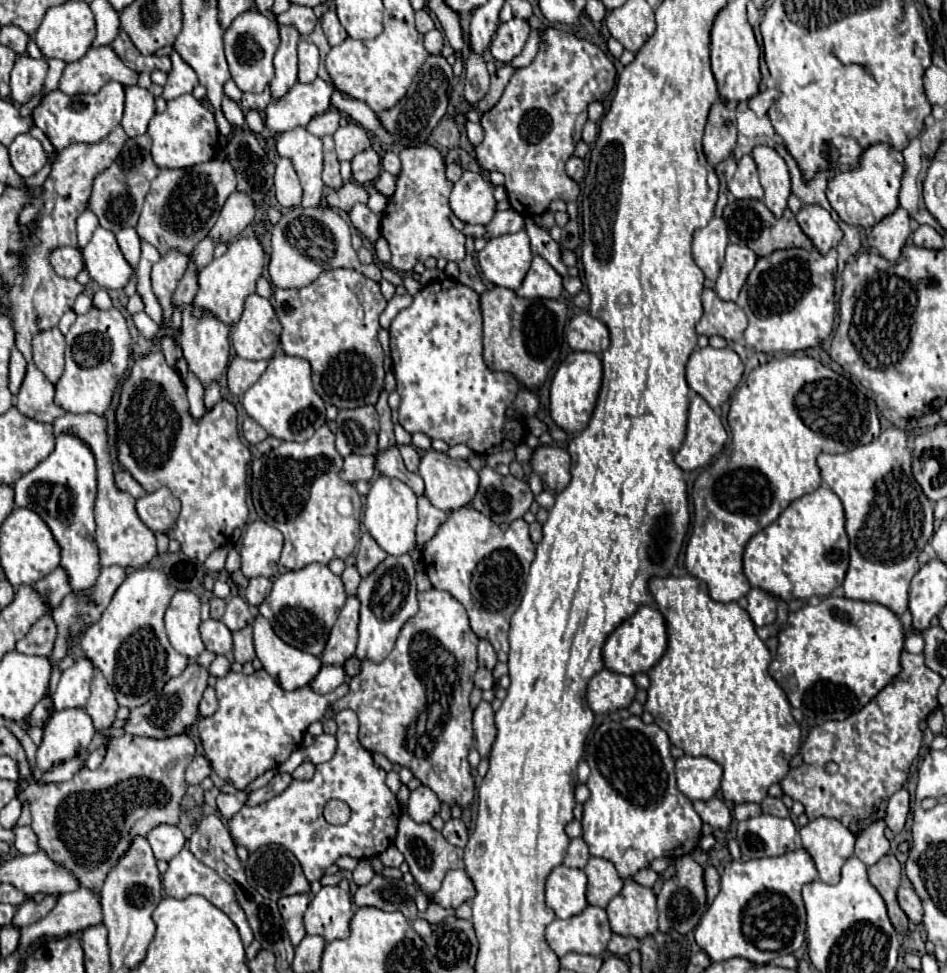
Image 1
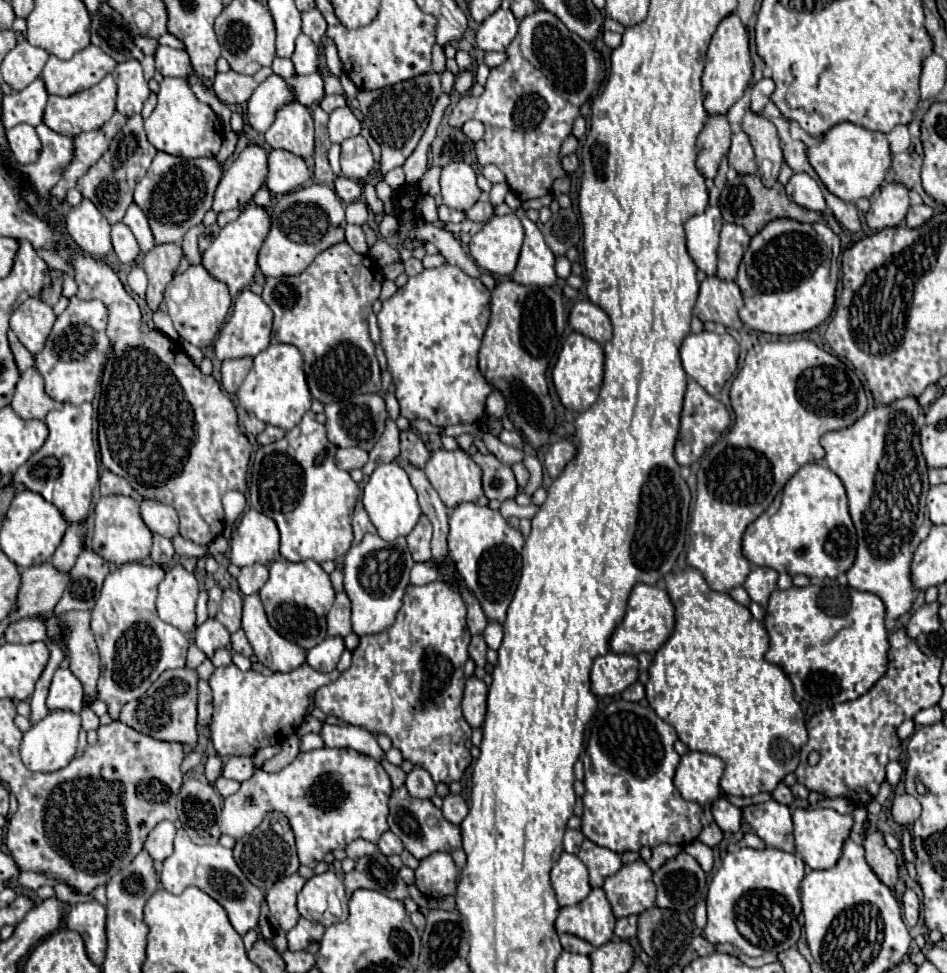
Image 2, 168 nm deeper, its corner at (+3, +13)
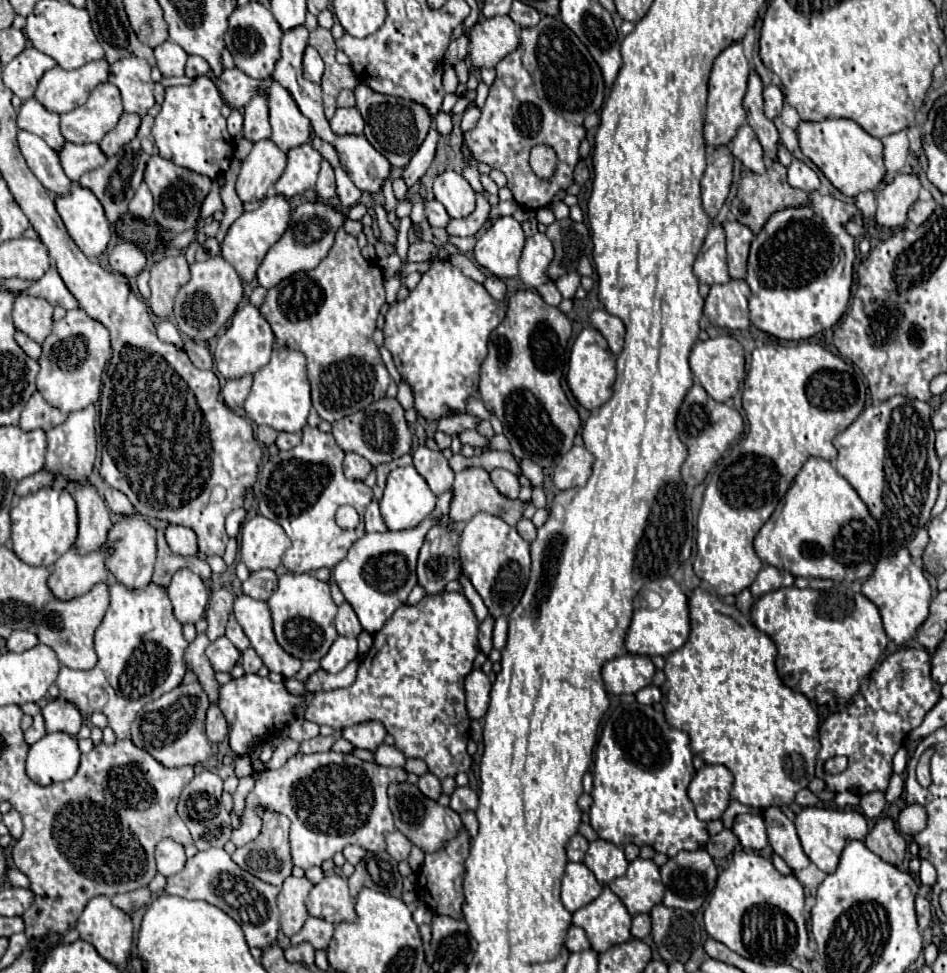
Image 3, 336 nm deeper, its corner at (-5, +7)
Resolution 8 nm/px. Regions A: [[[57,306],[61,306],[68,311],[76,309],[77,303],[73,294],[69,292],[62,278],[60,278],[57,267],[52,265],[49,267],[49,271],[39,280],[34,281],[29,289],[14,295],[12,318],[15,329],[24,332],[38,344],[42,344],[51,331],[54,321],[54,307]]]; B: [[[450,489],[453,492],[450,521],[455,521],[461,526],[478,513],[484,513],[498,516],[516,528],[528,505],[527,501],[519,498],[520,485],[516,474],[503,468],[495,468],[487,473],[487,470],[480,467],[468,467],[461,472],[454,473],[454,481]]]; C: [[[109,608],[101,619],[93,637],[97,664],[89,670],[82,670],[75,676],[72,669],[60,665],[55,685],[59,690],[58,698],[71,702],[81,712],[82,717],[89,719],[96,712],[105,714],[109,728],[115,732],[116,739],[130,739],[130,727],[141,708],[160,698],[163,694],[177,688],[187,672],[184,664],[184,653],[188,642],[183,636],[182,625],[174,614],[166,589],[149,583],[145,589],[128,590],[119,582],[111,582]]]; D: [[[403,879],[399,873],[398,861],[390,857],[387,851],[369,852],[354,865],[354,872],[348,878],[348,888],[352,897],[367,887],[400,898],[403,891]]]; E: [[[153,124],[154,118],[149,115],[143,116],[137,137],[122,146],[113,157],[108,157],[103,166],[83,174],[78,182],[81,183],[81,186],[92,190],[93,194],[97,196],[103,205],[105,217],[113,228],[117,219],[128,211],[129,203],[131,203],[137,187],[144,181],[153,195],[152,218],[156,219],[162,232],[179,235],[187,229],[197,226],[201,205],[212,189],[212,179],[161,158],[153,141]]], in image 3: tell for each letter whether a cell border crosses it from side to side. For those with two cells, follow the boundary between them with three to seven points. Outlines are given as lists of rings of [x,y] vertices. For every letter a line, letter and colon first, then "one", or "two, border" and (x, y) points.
A: two, border (23, 292), (44, 297), (53, 307)
B: two, border (490, 473), (490, 481), (503, 494), (511, 498), (518, 497)
C: one
D: one
E: two, border (156, 151), (144, 165), (144, 180)

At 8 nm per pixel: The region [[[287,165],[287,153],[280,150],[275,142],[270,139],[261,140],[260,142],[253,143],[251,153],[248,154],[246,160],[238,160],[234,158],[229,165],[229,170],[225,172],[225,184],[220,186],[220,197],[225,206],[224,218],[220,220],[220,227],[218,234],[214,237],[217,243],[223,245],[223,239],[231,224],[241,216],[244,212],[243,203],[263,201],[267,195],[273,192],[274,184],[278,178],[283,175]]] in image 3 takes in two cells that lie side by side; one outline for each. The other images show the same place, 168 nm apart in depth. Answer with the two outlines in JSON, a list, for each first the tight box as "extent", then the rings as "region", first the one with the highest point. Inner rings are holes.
[{"extent":[235,139,287,203],"region":[[[270,139],[253,143],[251,153],[242,161],[235,189],[242,203],[263,201],[273,192],[274,184],[283,175],[287,153]]]},{"extent":[214,158,244,245],"region":[[[234,158],[229,165],[229,170],[225,172],[225,184],[224,186],[220,186],[220,197],[222,198],[222,203],[225,206],[224,210],[224,218],[220,220],[220,227],[218,234],[214,237],[217,240],[217,243],[223,245],[223,239],[227,232],[229,231],[229,227],[231,224],[241,216],[244,212],[242,200],[239,199],[239,195],[235,189],[235,184],[237,181],[237,176],[240,172],[242,160],[238,160]]]}]

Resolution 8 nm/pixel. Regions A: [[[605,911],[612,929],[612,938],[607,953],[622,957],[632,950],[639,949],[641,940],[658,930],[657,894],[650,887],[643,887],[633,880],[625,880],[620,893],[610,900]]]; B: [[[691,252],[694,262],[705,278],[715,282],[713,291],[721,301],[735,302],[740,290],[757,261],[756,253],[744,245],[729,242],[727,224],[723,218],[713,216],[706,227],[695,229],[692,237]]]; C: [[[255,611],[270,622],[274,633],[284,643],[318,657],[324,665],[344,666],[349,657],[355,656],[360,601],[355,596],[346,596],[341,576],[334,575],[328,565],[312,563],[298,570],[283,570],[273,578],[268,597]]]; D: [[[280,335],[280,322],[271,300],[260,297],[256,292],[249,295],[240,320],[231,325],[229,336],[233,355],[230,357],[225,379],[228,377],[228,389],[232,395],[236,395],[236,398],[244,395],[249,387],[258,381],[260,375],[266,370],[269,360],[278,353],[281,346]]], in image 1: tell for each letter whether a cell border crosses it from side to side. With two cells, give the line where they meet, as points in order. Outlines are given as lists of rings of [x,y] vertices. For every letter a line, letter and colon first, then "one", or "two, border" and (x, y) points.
A: two, border (613, 934), (635, 936), (640, 940)
B: two, border (729, 242), (725, 246), (724, 260), (716, 281)
C: two, border (347, 596), (329, 630), (327, 641), (319, 657)
D: two, border (233, 355), (247, 360), (268, 360)

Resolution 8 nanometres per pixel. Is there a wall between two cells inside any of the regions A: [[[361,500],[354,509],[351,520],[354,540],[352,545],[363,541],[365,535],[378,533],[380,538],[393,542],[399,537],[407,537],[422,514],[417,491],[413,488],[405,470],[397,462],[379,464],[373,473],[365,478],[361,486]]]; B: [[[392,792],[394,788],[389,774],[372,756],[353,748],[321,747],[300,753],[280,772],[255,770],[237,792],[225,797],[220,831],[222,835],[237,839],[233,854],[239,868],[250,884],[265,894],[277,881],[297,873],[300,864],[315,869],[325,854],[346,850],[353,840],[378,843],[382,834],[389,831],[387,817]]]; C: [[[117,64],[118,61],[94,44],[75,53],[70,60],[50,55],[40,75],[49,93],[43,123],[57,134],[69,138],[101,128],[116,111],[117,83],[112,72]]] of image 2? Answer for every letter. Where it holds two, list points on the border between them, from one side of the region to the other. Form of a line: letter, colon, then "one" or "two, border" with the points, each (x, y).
A: two, border (361, 500), (362, 506), (377, 532)
B: two, border (237, 839), (248, 834), (271, 811), (279, 811), (289, 822), (300, 863)
C: two, border (111, 73), (107, 73), (93, 85), (68, 95), (49, 95)

